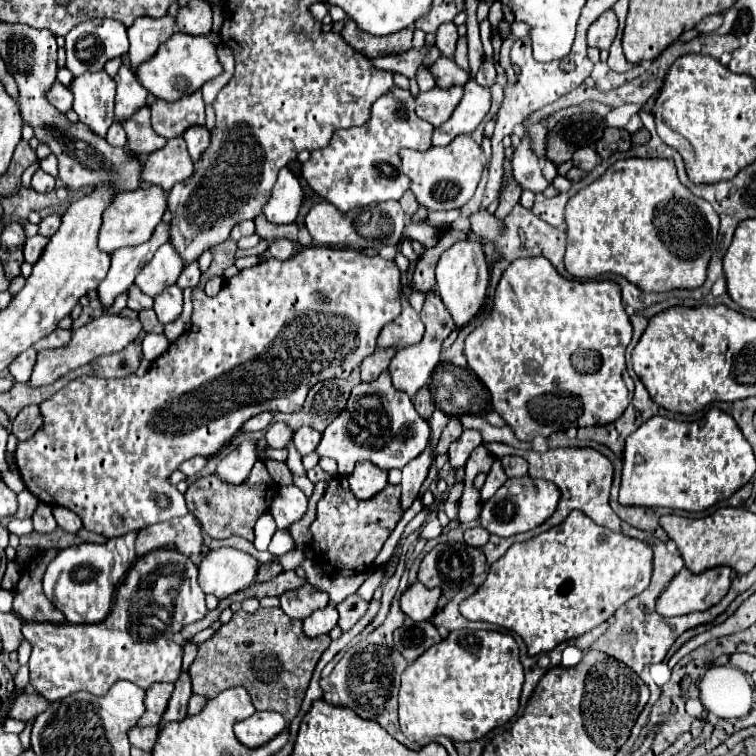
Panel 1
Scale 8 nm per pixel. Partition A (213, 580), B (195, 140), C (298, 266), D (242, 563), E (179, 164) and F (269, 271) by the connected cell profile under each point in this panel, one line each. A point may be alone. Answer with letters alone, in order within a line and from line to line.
A D
B
C F
E

